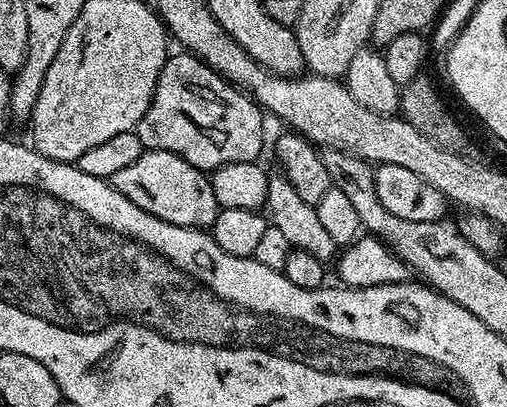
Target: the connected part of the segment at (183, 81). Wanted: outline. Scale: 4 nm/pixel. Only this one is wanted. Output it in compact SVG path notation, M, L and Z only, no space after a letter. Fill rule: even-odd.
M191 53L169 54L162 73L156 82L150 105L136 126L136 135L145 149L169 151L182 157L200 171L211 173L227 163L250 163L259 160L264 147L265 112L259 103L253 101L243 90L229 83L213 67L207 67L202 60Z

